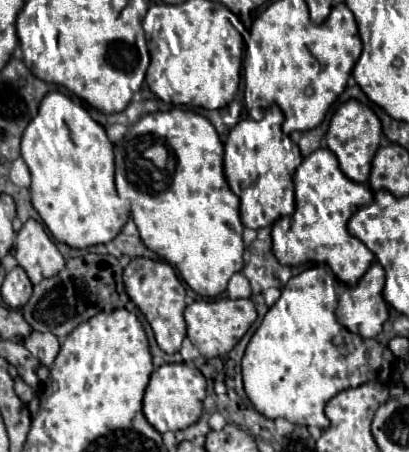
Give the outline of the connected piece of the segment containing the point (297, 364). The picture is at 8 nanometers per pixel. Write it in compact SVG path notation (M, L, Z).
M310 267L286 283L280 299L268 309L262 325L252 335L242 357L244 389L258 413L268 419L284 417L294 425L316 425L320 429L326 429L330 421L324 415L324 405L336 393L358 387L366 381L374 381L382 375L386 367L386 349L378 341L352 335L346 327L342 327L334 315L336 303L338 297L334 291L334 275L328 271L328 267Z

